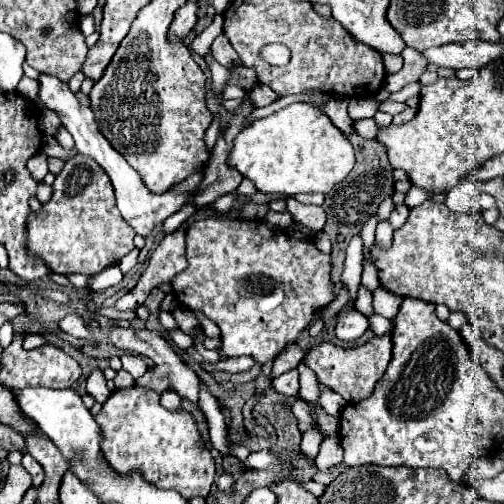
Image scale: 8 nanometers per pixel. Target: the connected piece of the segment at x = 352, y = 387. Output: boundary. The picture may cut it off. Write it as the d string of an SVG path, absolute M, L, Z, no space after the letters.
M386 332L384 336L372 336L366 344L358 348L350 348L348 352L344 352L344 348L334 346L330 342L322 342L304 356L304 364L316 372L322 384L338 392L346 402L354 404L368 398L374 392L374 386L384 374L390 356L392 356L392 334Z

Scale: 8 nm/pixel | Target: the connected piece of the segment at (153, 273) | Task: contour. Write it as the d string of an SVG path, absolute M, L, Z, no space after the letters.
M180 228L174 234L164 236L164 240L152 252L150 264L146 272L140 276L138 284L128 294L124 294L120 300L116 300L114 309L124 311L128 310L128 304L134 304L134 306L142 304L154 286L170 284L178 272L184 272L186 268L184 234L186 234L184 228Z

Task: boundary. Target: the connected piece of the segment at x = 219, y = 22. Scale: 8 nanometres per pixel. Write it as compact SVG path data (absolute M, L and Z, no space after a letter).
M216 14L211 25L197 35L192 43L192 50L201 57L211 54L211 45L214 39L223 32L224 17Z

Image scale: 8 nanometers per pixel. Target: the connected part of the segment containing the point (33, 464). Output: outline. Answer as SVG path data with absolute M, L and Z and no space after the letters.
M24 452L22 466L30 472L30 476L32 476L32 484L34 484L34 486L40 486L40 484L42 484L42 480L44 480L44 470L42 470L40 462L36 462L28 452Z

